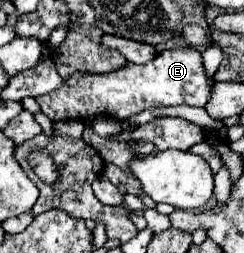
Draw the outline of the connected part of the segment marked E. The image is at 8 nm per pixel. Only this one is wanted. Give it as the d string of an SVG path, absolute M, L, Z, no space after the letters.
M169 49L161 51L155 61L147 65L127 65L115 73L107 75L73 75L65 81L63 87L37 97L41 111L51 121L63 119L81 119L87 121L91 115L119 117L127 119L133 113L139 113L149 107L167 107L167 105L193 105L205 107L215 81L207 77L203 67L203 57L197 49Z

